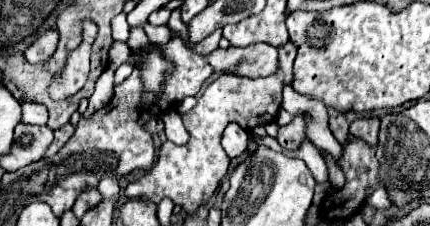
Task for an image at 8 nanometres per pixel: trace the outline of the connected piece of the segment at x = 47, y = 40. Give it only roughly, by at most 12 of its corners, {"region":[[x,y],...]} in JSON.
{"region":[[43,32],[27,50],[25,58],[33,64],[53,56],[59,34]]}

